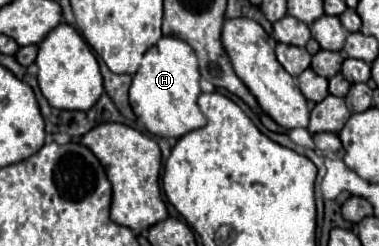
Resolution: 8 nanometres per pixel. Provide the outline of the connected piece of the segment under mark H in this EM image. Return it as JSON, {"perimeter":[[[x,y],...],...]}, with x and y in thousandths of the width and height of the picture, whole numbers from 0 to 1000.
{"perimeter":[[[425,150],[372,248],[367,289],[351,305],[340,362],[340,419],[356,476],[383,508],[398,549],[420,557],[483,557],[488,541],[525,524],[546,500],[520,435],[525,394],[525,280],[515,207],[467,150]]]}

